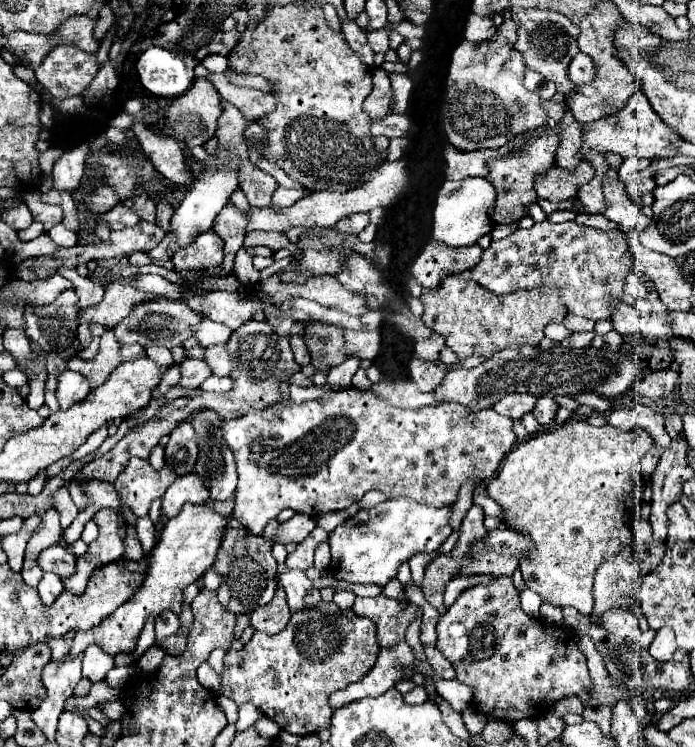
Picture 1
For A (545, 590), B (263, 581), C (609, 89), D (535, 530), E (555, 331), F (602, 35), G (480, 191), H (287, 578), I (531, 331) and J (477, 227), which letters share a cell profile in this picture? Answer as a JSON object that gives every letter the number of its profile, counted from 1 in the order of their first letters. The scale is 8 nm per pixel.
{"A":1,"B":2,"C":3,"D":1,"E":4,"F":3,"G":5,"H":6,"I":7,"J":5}

